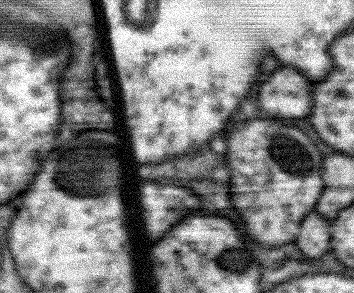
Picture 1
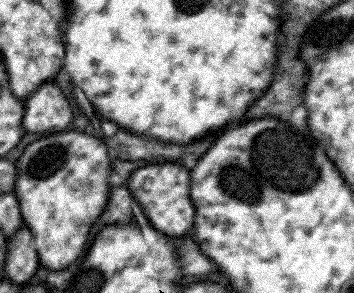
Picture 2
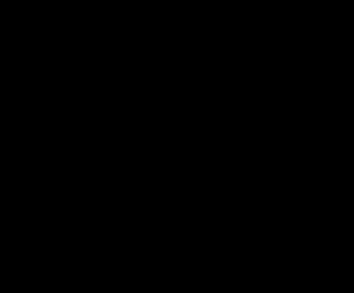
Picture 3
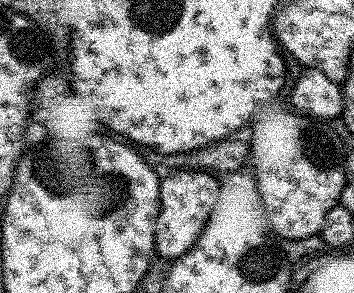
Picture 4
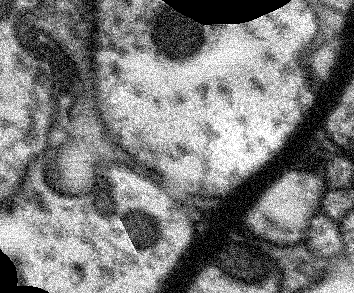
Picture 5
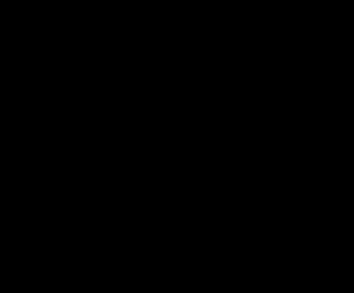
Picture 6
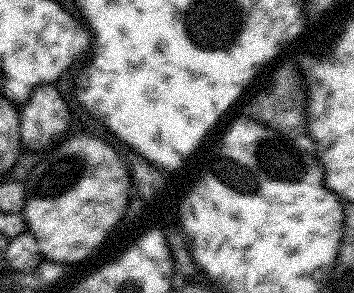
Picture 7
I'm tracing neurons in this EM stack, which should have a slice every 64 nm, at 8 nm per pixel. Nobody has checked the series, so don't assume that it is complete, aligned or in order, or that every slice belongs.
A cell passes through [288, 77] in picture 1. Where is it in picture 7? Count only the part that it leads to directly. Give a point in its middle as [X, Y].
[47, 116]

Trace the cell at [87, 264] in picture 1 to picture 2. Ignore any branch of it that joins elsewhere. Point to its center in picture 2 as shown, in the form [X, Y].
[283, 226]

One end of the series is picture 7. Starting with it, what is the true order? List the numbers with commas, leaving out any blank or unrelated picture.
7, 5, 4, 2, 1

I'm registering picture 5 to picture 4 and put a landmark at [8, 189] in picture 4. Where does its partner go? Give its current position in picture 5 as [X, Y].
[15, 191]

